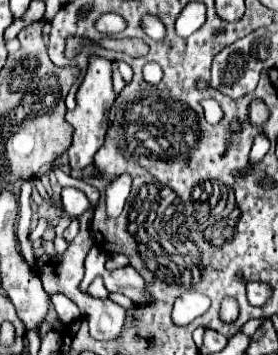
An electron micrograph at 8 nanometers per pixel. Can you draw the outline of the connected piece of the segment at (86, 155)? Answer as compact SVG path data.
M90 55L88 57L88 71L78 87L76 93L76 109L66 113L66 121L74 127L74 139L72 145L68 149L68 157L70 157L70 167L72 169L82 169L88 163L92 163L94 153L100 149L106 129L108 129L108 111L114 103L114 89L112 89L112 61L98 57L98 55Z

